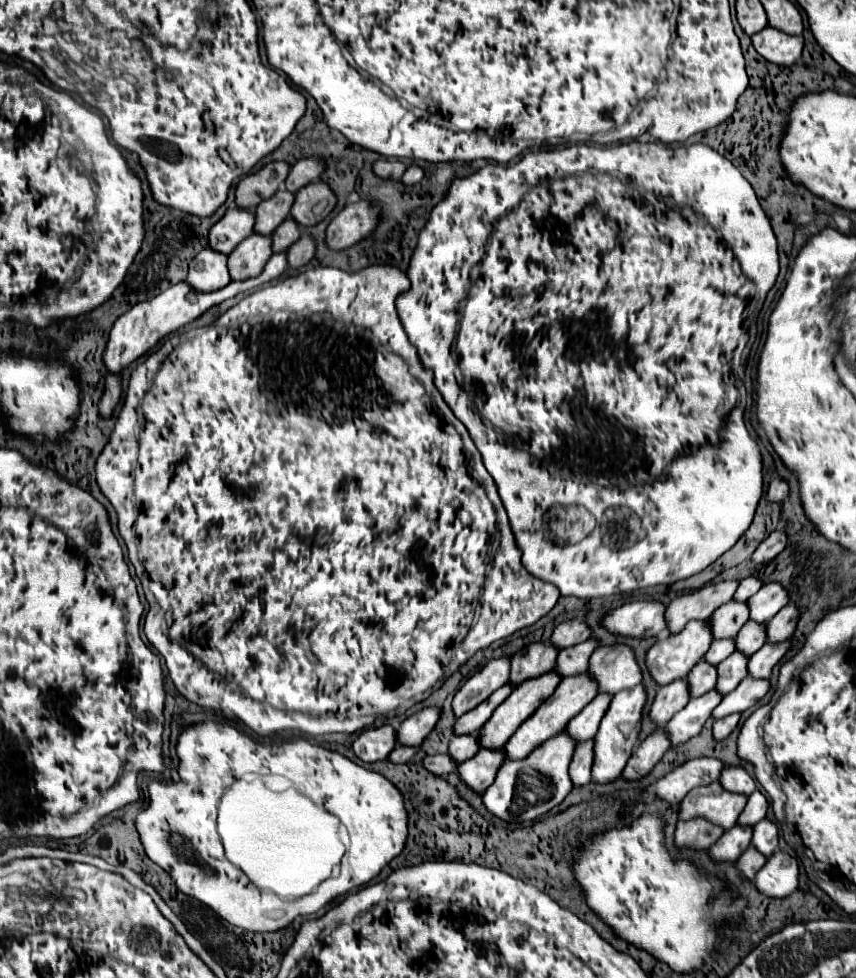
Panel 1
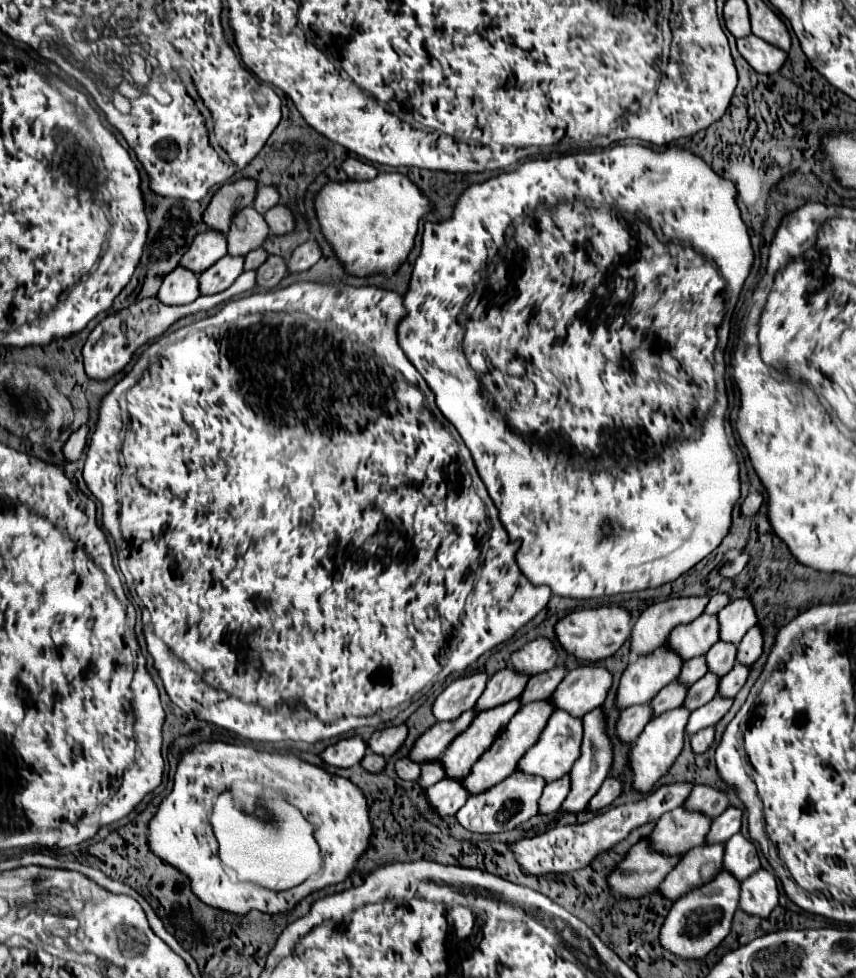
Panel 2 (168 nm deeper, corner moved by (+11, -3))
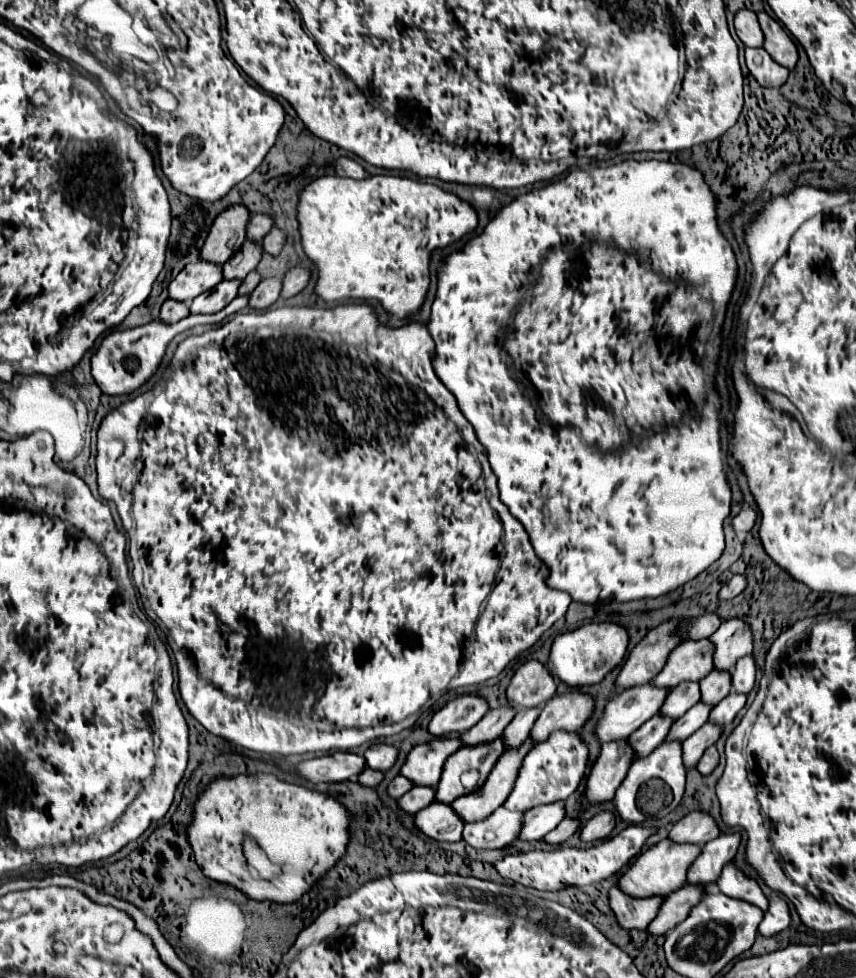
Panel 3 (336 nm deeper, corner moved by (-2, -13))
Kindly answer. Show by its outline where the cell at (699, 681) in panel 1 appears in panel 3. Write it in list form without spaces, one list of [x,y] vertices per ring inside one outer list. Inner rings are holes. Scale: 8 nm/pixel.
[[[655,715],[647,723],[643,723],[643,727],[639,727],[639,731],[635,731],[627,739],[629,747],[633,747],[635,761],[641,757],[647,757],[655,747],[659,747],[663,743],[663,739],[667,737],[671,725],[673,725],[673,719],[661,717],[661,715]]]

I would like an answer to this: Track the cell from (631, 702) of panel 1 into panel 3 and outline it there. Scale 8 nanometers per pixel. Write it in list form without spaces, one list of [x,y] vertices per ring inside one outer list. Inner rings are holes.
[[[563,819],[553,831],[549,831],[543,841],[549,843],[549,845],[561,845],[563,841],[567,841],[579,827],[579,821],[577,819]]]

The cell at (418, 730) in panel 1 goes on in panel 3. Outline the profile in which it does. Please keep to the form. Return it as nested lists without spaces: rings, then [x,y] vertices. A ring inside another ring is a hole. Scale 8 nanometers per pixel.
[[[371,745],[363,753],[365,765],[375,771],[387,771],[397,759],[397,747],[393,745]]]

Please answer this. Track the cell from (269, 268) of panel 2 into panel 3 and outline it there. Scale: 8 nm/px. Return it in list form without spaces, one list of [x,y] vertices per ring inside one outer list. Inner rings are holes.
[[[263,279],[249,295],[249,307],[267,309],[279,299],[279,293],[281,293],[281,279]]]

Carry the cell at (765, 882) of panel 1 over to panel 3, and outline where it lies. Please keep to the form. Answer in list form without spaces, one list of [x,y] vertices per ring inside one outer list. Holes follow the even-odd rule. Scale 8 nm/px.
[[[773,897],[773,899],[769,899],[769,909],[759,925],[759,933],[763,937],[771,937],[771,935],[777,935],[779,931],[787,929],[789,923],[791,923],[791,917],[789,917],[787,901],[783,897]]]

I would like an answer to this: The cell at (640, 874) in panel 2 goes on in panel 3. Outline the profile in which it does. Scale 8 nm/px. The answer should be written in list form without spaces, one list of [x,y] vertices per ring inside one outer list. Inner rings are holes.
[[[611,887],[609,891],[609,905],[617,917],[617,923],[623,929],[645,929],[657,915],[663,899],[661,897],[649,897],[649,899],[629,899],[625,893],[619,891],[619,887]]]

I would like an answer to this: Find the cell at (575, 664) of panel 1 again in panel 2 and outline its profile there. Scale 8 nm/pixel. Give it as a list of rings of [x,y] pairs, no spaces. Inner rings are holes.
[[[556,665],[554,669],[546,671],[546,673],[540,673],[538,677],[532,677],[532,679],[528,681],[522,697],[520,697],[522,705],[550,697],[550,693],[558,687],[558,681],[562,681],[562,677],[564,677],[566,673],[568,673],[568,671],[566,671],[564,665]]]

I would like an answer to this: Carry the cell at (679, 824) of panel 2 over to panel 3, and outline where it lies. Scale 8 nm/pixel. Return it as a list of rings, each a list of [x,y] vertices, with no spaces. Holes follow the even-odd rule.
[[[663,839],[657,845],[643,851],[629,865],[625,875],[619,879],[617,887],[621,887],[621,891],[629,897],[663,897],[665,899],[669,893],[673,893],[673,891],[677,891],[679,887],[685,885],[687,869],[695,861],[697,855],[699,855],[697,845],[677,845],[669,839]]]

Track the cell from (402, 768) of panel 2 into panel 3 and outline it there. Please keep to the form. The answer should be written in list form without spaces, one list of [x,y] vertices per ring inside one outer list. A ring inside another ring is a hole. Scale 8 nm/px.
[[[395,777],[389,785],[387,785],[387,793],[389,793],[389,797],[393,797],[393,799],[397,799],[399,795],[405,795],[407,791],[411,789],[411,781],[409,779],[405,779],[405,777]]]

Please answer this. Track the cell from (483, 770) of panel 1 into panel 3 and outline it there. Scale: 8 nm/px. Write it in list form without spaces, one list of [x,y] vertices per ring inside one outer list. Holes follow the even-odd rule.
[[[431,803],[415,813],[415,827],[435,841],[461,841],[463,821],[445,803]]]

